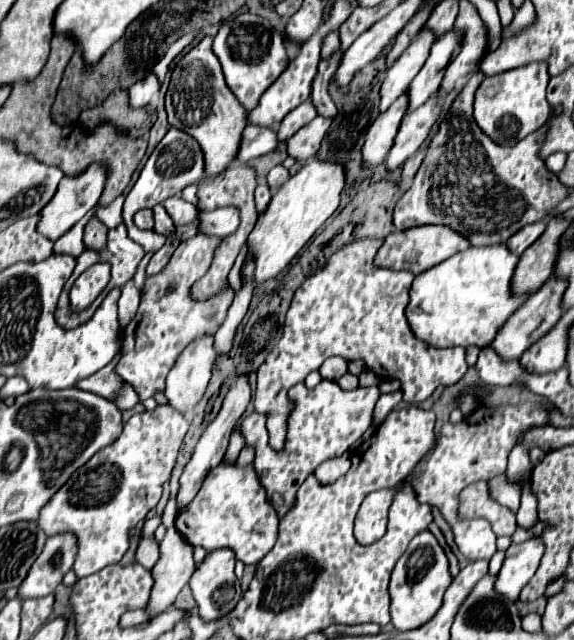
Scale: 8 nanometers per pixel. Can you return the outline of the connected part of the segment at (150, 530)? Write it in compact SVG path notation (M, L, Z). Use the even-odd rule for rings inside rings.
M150 518L144 522L144 528L142 528L142 534L140 534L140 542L138 542L138 548L136 548L136 554L134 554L134 560L142 566L148 566L148 570L156 564L160 552L158 552L158 542L154 540L154 530L160 526L160 518Z

